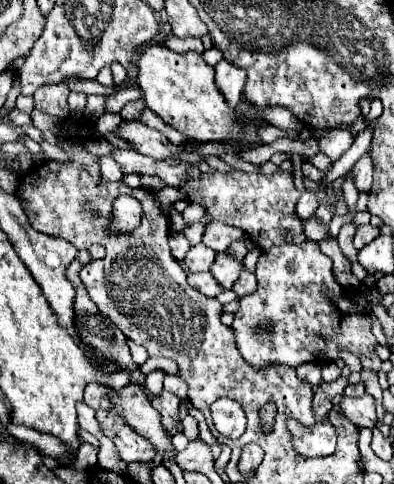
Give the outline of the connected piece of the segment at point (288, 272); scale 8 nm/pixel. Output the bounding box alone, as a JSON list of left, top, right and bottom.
[232,242,378,370]

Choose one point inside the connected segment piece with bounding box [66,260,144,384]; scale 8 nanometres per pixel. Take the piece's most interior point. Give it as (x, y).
(95, 330)

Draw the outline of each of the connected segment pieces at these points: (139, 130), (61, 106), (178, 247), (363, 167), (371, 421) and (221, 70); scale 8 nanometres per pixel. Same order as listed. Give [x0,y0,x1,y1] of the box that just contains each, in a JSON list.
[[116,120,182,160],[34,82,70,118],[170,234,190,262],[352,152,374,192],[340,394,376,428],[216,60,246,108]]

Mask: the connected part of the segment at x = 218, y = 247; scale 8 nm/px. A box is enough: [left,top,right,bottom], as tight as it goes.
[204,222,248,252]

